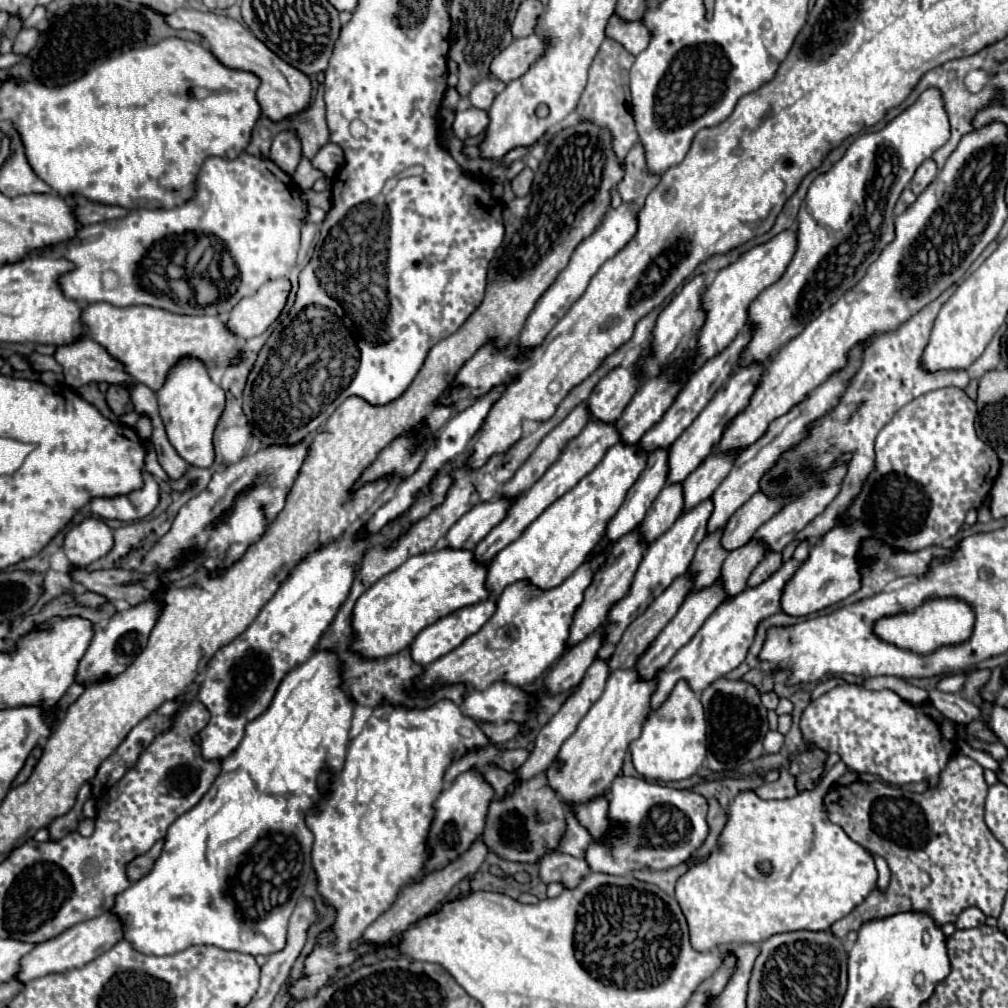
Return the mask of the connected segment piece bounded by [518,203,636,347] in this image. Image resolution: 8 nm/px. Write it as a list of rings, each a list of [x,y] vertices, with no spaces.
[[[622,203],[618,209],[610,209],[608,215],[604,217],[602,225],[596,229],[596,233],[592,233],[592,237],[584,239],[576,247],[568,267],[560,273],[560,277],[552,283],[552,287],[544,293],[544,297],[540,297],[540,301],[536,303],[534,311],[530,313],[530,317],[528,317],[526,325],[524,325],[524,331],[518,337],[518,343],[522,347],[536,347],[536,345],[540,345],[544,341],[544,337],[550,333],[550,329],[568,313],[572,303],[586,291],[586,287],[588,287],[590,279],[596,275],[596,271],[608,259],[612,259],[634,235],[636,235],[636,209],[632,205],[628,205],[628,203]]]

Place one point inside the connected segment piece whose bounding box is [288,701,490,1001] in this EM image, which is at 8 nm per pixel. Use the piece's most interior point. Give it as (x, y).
(371, 839)

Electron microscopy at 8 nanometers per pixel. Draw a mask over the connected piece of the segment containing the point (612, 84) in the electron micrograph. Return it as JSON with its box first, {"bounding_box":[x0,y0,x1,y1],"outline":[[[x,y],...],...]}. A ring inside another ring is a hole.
{"bounding_box":[576,39,638,155],"outline":[[[606,39],[590,65],[588,85],[576,107],[576,113],[582,119],[592,119],[596,125],[604,125],[606,129],[612,131],[614,151],[618,155],[626,155],[638,139],[634,119],[632,119],[632,99],[630,99],[630,89],[628,89],[632,63],[634,63],[634,55],[630,55],[620,43]]]}

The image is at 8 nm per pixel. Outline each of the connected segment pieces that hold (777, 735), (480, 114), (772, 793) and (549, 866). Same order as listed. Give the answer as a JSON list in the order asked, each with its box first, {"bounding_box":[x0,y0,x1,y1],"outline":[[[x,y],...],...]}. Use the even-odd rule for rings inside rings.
[{"bounding_box":[764,731,784,753],"outline":[[[768,731],[764,737],[764,749],[768,753],[776,753],[784,743],[784,735],[780,731]]]},{"bounding_box":[452,109,488,141],"outline":[[[474,109],[458,111],[456,119],[452,123],[452,135],[458,137],[460,141],[464,141],[468,137],[480,135],[486,129],[486,125],[488,125],[486,111],[474,111]]]},{"bounding_box":[756,771,796,799],"outline":[[[782,771],[780,779],[774,783],[764,783],[762,787],[756,789],[756,795],[762,799],[790,799],[796,795],[794,787],[794,777],[786,771]]]},{"bounding_box":[540,853,590,887],"outline":[[[550,853],[540,861],[540,877],[544,883],[560,881],[564,887],[572,887],[588,871],[590,871],[588,863],[584,859],[578,859],[572,855]]]}]

